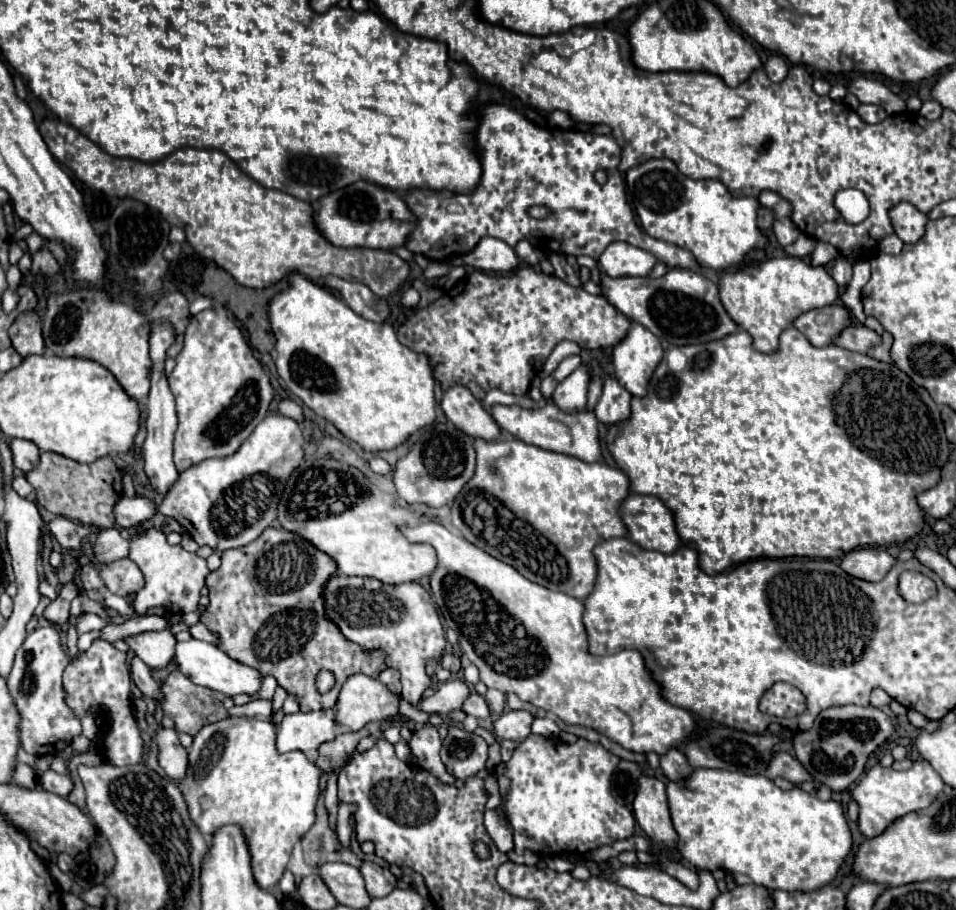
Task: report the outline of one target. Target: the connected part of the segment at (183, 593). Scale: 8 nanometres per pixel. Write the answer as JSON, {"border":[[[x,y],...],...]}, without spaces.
{"border":[[[156,527],[144,531],[144,535],[138,535],[130,541],[130,559],[140,567],[146,581],[144,587],[134,597],[134,609],[138,615],[144,615],[146,609],[156,605],[162,605],[176,613],[196,611],[200,601],[200,591],[210,573],[206,559],[198,557],[196,553],[188,553],[180,545],[176,547],[170,545],[166,541],[166,535]]]}

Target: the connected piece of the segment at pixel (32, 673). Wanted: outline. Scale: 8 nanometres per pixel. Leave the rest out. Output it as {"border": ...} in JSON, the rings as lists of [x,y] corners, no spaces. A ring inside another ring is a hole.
{"border":[[[42,625],[34,633],[30,633],[16,653],[12,673],[8,675],[8,689],[20,715],[20,743],[30,755],[58,753],[64,747],[68,747],[76,735],[82,733],[80,719],[66,705],[62,673],[68,667],[68,663],[70,661],[60,645],[58,629],[52,625]]]}

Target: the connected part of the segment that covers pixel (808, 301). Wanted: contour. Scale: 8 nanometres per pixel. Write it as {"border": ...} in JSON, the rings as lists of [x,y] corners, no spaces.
{"border":[[[800,257],[766,259],[734,273],[722,273],[718,291],[730,319],[750,333],[752,347],[760,353],[776,351],[780,333],[790,327],[800,313],[826,307],[838,297],[838,285],[826,269],[808,265]]]}

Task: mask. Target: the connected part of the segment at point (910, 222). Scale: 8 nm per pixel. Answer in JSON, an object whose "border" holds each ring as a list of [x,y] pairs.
{"border":[[[906,201],[890,209],[890,219],[892,219],[894,233],[906,243],[916,243],[924,235],[924,227],[928,223],[928,215],[920,213],[914,205]]]}

